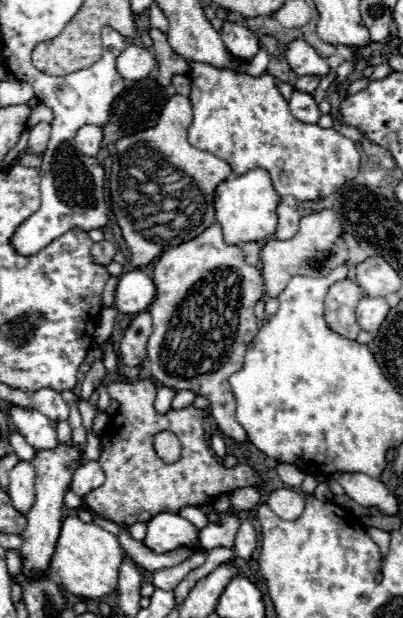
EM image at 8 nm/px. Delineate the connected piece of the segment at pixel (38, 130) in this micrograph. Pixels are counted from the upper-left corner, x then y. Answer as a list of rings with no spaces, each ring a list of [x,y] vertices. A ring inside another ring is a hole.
[[[38,123],[30,127],[30,137],[28,137],[28,151],[40,155],[44,153],[50,137],[50,123]]]

